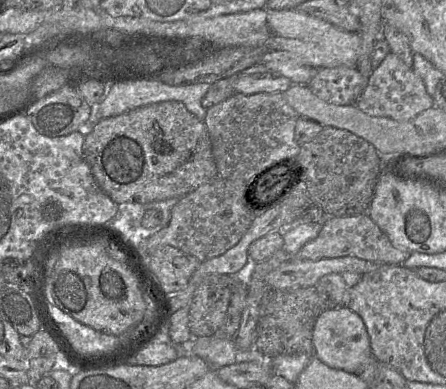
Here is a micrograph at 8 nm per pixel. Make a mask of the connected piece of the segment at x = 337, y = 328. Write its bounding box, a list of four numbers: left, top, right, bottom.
[312,306,373,373]

